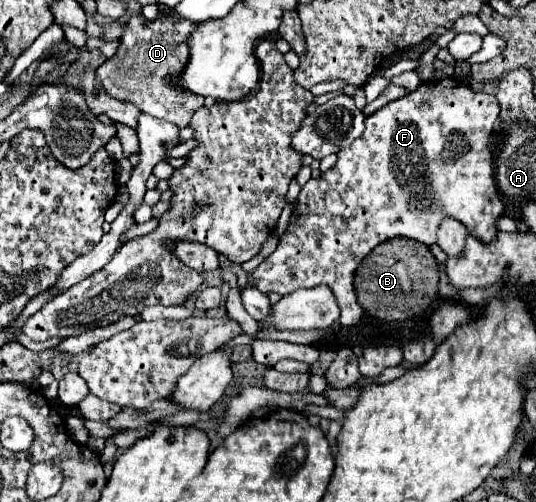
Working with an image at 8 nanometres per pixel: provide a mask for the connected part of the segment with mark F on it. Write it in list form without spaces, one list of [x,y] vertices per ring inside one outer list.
[[[446,77],[442,81],[424,81],[416,91],[390,101],[374,115],[368,115],[362,137],[338,151],[338,161],[332,169],[318,179],[310,179],[302,187],[300,205],[290,217],[290,225],[276,251],[254,269],[254,287],[262,293],[286,295],[298,289],[328,285],[342,311],[340,325],[352,327],[362,317],[362,307],[354,293],[354,271],[378,243],[394,237],[410,237],[432,245],[436,241],[438,223],[446,215],[462,221],[474,237],[482,241],[494,239],[498,231],[494,221],[506,207],[496,189],[494,155],[488,147],[490,133],[500,119],[500,105],[490,103],[492,95],[474,93],[470,87]]]

